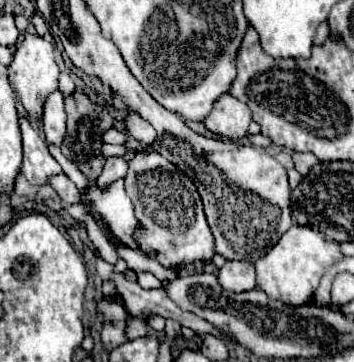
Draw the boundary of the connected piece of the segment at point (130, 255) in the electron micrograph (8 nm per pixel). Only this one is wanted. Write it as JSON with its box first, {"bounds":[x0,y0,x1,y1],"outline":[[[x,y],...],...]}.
{"bounds":[106,231,178,281],"outline":[[[106,231],[106,235],[108,235],[110,243],[116,247],[116,251],[118,251],[118,257],[120,257],[120,259],[124,259],[124,261],[128,263],[128,267],[130,267],[130,269],[134,269],[134,271],[150,271],[150,273],[152,273],[152,275],[156,275],[160,281],[178,277],[178,271],[170,271],[170,269],[164,269],[164,267],[162,267],[158,261],[144,257],[144,255],[142,255],[138,249],[126,247],[124,243],[116,241],[116,239],[112,237],[112,233],[110,233],[110,231]]]}

